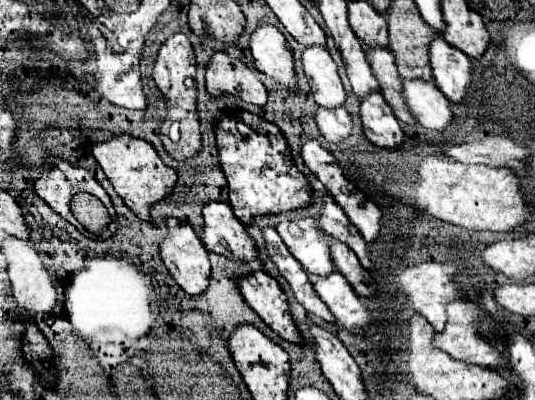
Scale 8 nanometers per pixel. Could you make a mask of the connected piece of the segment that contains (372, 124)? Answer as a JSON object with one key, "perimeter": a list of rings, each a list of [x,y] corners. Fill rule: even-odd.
{"perimeter":[[[375,92],[361,102],[361,120],[365,136],[375,146],[387,150],[401,148],[405,132],[395,114],[391,112],[391,106],[387,106],[387,102],[383,100],[381,92]]]}

